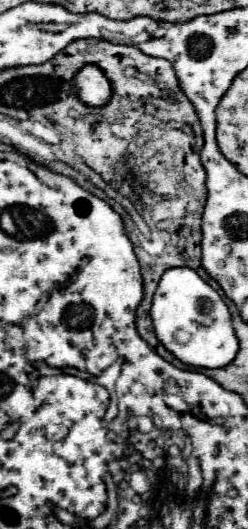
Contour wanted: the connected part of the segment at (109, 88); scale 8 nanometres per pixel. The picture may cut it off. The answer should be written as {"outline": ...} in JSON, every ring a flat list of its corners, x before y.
{"outline":[[89,63,75,71,73,93,89,107,103,107,113,97,113,85,101,67]]}

